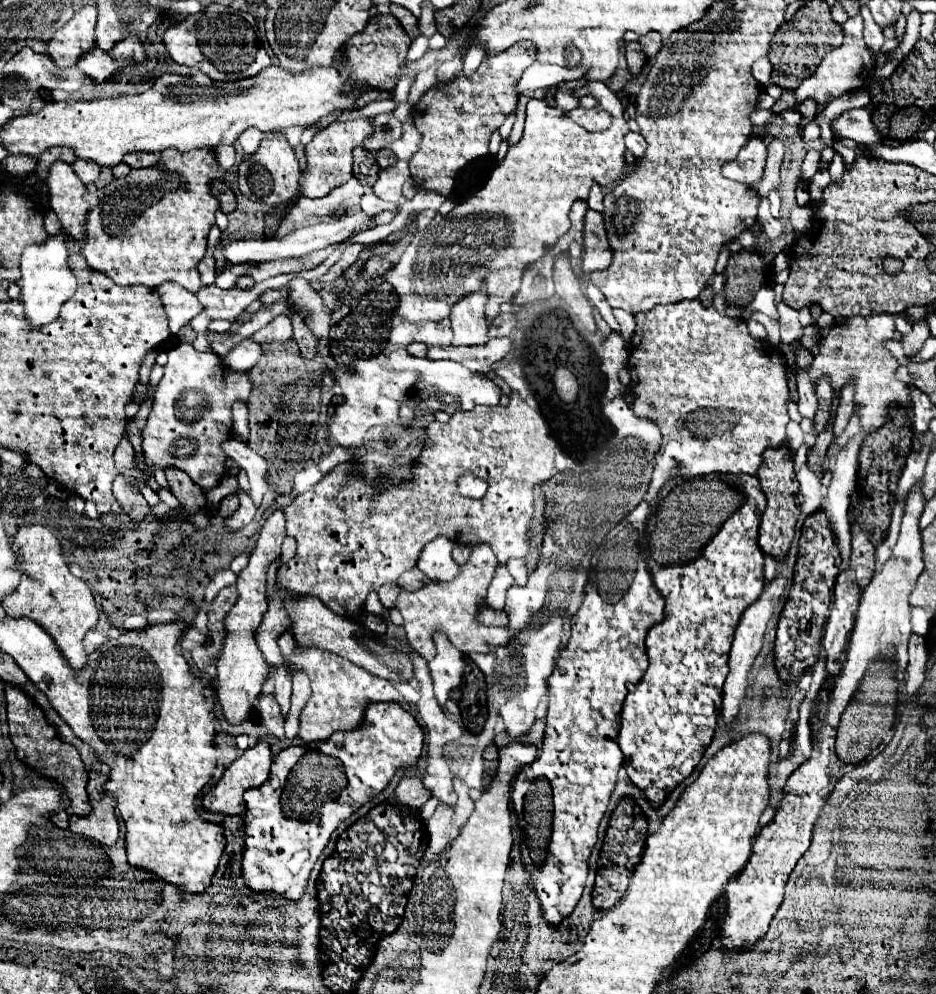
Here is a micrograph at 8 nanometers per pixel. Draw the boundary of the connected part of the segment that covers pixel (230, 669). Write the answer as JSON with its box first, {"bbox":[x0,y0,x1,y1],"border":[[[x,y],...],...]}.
{"bbox":[214,511,286,725],"border":[[[274,511],[266,519],[266,523],[258,535],[258,543],[256,543],[256,549],[250,557],[250,563],[238,575],[238,583],[236,583],[238,593],[240,593],[238,603],[230,609],[230,613],[224,619],[228,633],[226,633],[224,649],[222,649],[220,659],[216,663],[214,691],[218,695],[222,715],[230,725],[238,725],[248,717],[252,703],[256,701],[256,697],[262,691],[264,675],[268,675],[268,663],[256,645],[254,633],[256,633],[256,629],[262,621],[262,615],[266,613],[266,607],[268,607],[268,603],[266,603],[266,571],[268,571],[270,563],[274,563],[280,557],[280,545],[282,545],[284,537],[286,537],[284,513]]]}

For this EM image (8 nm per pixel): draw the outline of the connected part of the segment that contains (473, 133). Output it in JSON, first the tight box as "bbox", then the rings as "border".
{"bbox":[410,47,536,197],"border":[[[510,47],[508,51],[504,51],[500,55],[484,57],[484,61],[476,69],[476,73],[458,75],[454,81],[436,85],[424,93],[424,97],[418,101],[418,105],[412,111],[412,119],[418,127],[418,131],[422,133],[422,147],[410,159],[410,173],[412,173],[414,183],[420,189],[432,189],[432,191],[438,191],[448,197],[452,191],[456,173],[472,159],[488,155],[488,143],[490,143],[492,133],[500,129],[500,125],[504,123],[508,113],[516,113],[516,105],[518,105],[518,97],[520,97],[516,93],[516,85],[524,73],[524,69],[528,65],[532,65],[534,61],[536,61],[534,53],[518,53],[518,57],[512,57],[512,47]]]}

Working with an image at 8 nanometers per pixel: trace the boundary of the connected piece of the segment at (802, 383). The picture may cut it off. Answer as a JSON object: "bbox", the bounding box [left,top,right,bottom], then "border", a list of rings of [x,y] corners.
{"bbox":[794,369,818,419],"border":[[[796,369],[794,373],[796,373],[796,379],[798,379],[798,393],[800,393],[798,407],[800,407],[800,415],[806,417],[806,419],[814,419],[818,401],[816,401],[816,395],[812,393],[814,389],[810,387],[808,373],[806,373],[806,369]]]}

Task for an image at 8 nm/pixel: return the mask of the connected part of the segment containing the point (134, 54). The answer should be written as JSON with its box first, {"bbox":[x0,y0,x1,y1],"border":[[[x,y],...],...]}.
{"bbox":[77,35,148,83],"border":[[[138,35],[128,37],[120,43],[116,43],[108,53],[104,53],[95,45],[83,55],[77,67],[94,77],[98,83],[116,79],[126,65],[144,65],[148,59],[144,43]]]}

